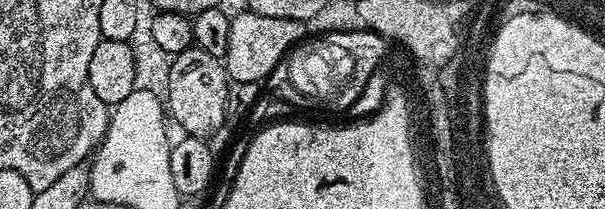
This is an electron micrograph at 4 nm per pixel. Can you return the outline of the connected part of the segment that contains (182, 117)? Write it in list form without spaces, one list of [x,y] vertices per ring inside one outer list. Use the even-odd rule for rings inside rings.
[[[191,47],[172,57],[164,105],[169,116],[182,128],[183,134],[210,139],[210,136],[226,124],[226,104],[230,77],[221,57],[213,57],[208,51]]]

